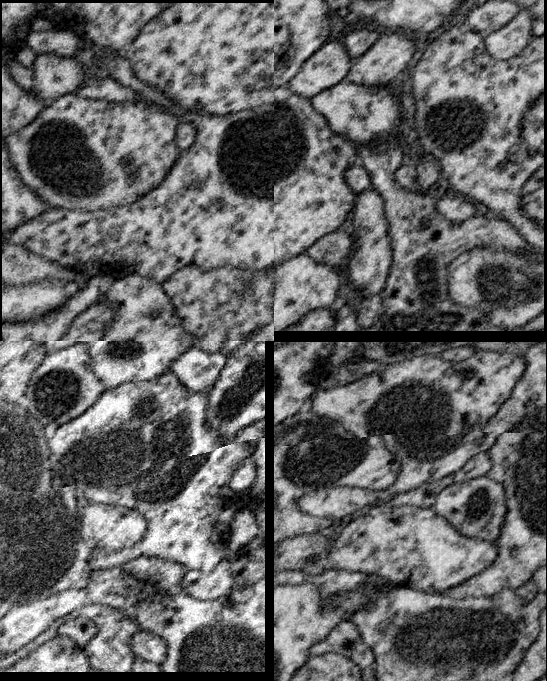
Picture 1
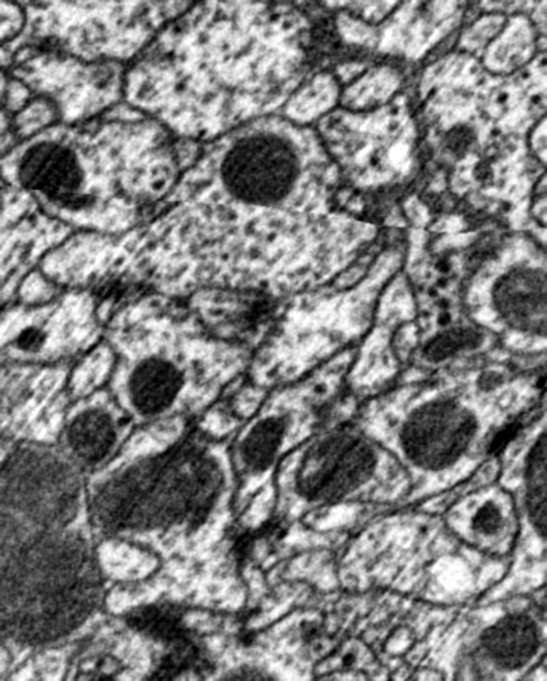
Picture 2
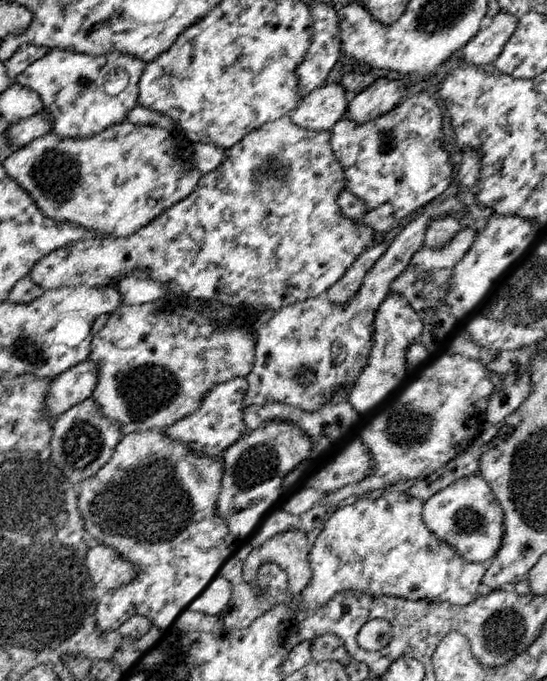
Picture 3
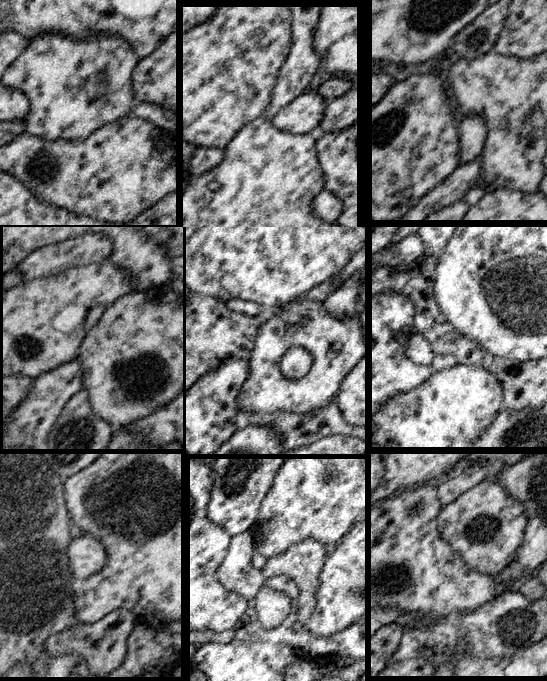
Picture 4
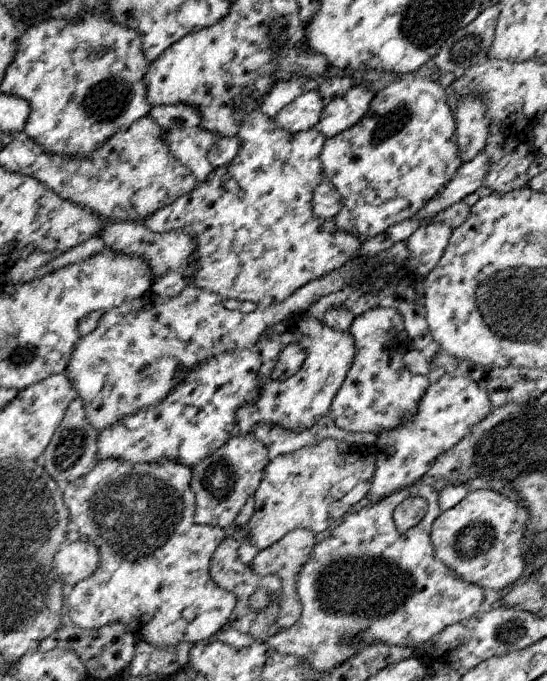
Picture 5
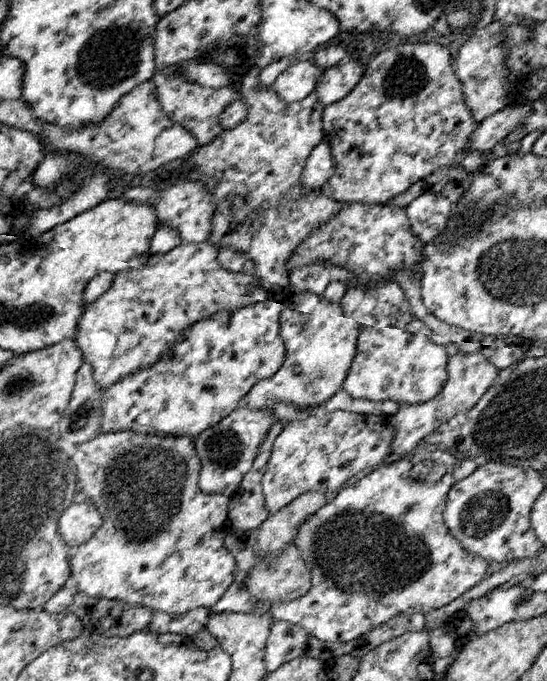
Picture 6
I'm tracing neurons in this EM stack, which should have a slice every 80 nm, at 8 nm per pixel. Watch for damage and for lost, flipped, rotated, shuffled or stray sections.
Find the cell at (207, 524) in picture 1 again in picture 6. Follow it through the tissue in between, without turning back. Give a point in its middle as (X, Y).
(161, 545)

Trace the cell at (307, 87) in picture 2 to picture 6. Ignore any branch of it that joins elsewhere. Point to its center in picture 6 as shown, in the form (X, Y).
(301, 79)

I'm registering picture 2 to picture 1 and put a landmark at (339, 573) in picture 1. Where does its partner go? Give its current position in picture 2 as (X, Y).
(357, 588)

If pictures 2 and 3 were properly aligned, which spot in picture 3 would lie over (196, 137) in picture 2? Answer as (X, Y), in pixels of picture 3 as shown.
(211, 141)

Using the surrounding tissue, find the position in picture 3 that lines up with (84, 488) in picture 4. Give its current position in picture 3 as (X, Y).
(93, 498)

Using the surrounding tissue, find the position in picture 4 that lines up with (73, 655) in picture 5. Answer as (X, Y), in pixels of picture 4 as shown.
(71, 651)

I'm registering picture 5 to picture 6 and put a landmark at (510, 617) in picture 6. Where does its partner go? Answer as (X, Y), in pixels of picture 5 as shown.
(499, 647)

